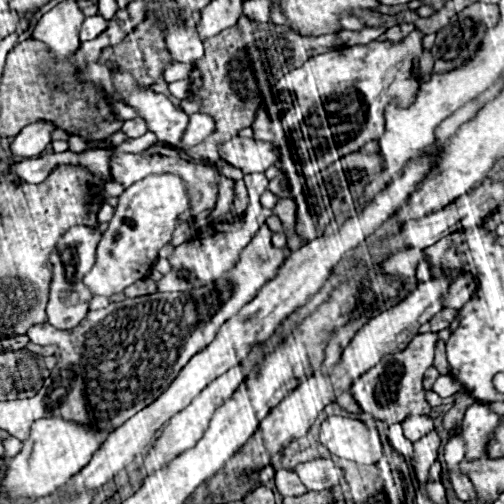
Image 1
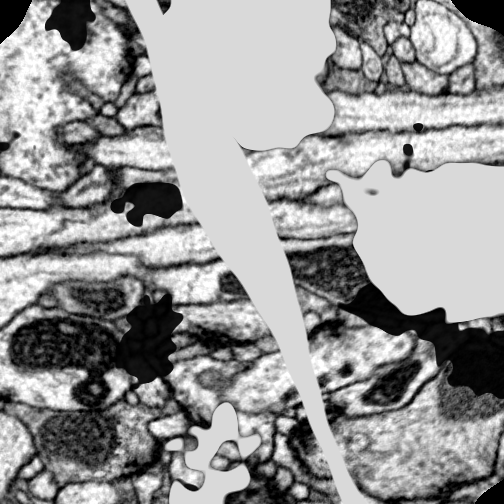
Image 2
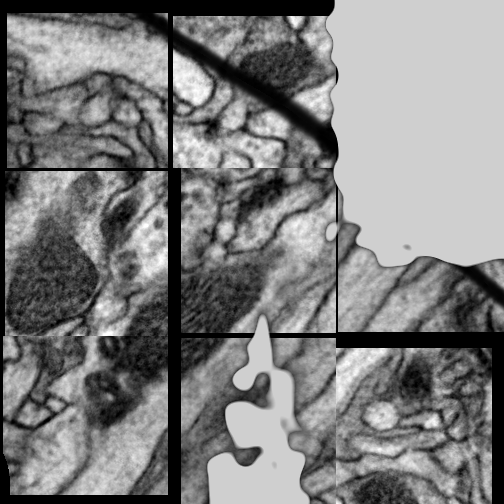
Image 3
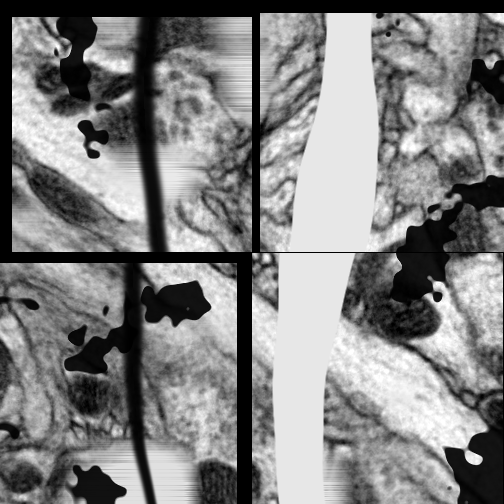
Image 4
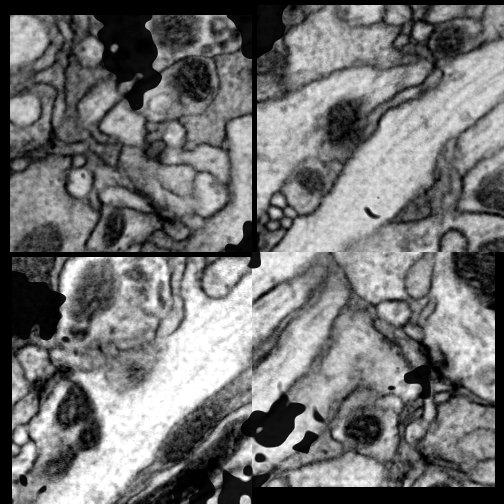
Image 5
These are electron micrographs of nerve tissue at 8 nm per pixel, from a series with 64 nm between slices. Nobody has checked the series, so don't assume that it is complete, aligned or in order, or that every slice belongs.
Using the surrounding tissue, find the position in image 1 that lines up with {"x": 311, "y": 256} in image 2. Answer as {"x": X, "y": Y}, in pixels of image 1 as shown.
{"x": 212, "y": 312}

